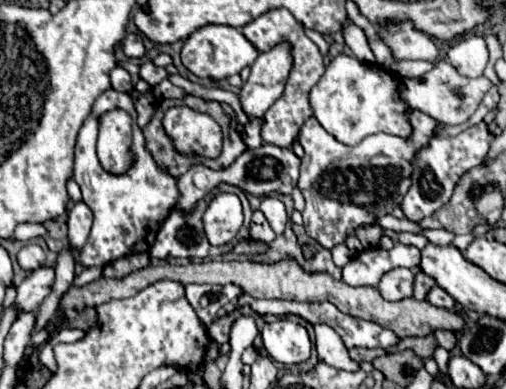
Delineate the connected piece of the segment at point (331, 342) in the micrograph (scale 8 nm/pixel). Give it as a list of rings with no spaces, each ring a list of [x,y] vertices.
[[[315,325],[315,337],[317,337],[315,345],[317,345],[317,353],[321,361],[325,361],[331,367],[343,369],[343,371],[359,369],[359,363],[355,363],[349,357],[349,351],[343,345],[341,337],[329,325]]]

